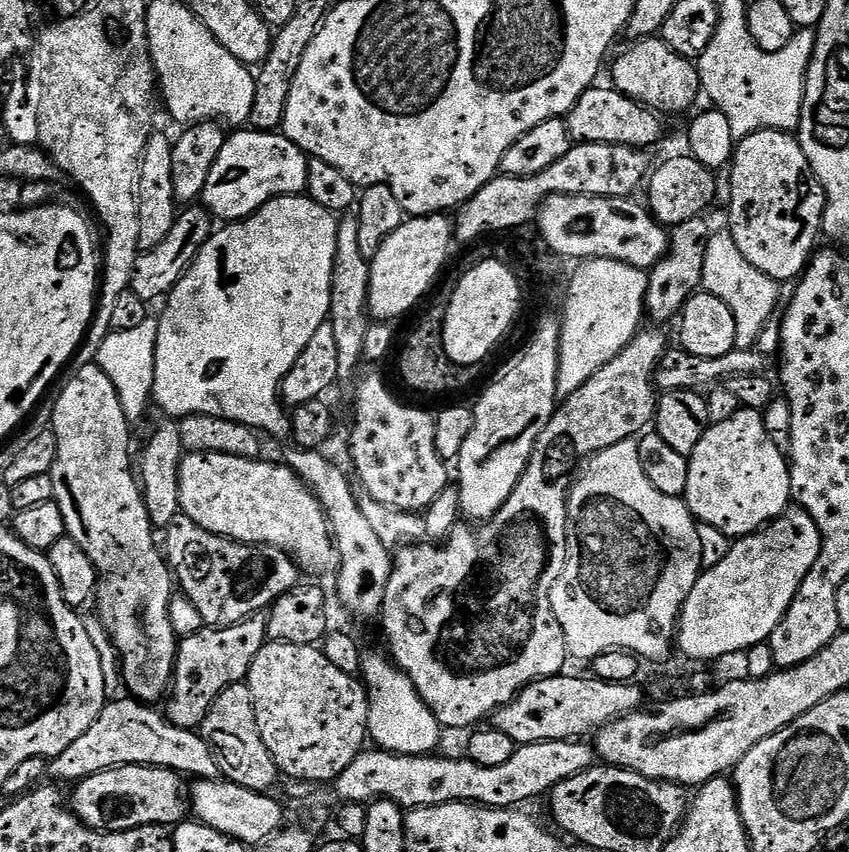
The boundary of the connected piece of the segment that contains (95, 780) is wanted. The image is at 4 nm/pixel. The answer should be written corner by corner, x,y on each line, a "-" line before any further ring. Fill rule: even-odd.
141,764
107,768
75,785
70,807
72,813
95,832
125,832
151,824
175,826
185,823
190,816
190,796
183,782
181,773
168,768

